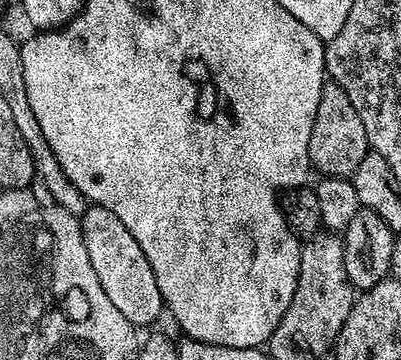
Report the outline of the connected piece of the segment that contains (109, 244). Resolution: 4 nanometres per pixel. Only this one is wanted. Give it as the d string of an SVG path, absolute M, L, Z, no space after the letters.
M91 204L81 215L83 227L83 243L89 252L89 264L93 264L93 272L97 272L97 280L101 288L105 288L105 296L125 316L125 320L135 328L147 326L164 313L163 297L157 288L157 280L153 276L153 268L149 268L149 260L145 260L145 252L141 252L141 244L133 240L129 228L121 224L109 208Z

